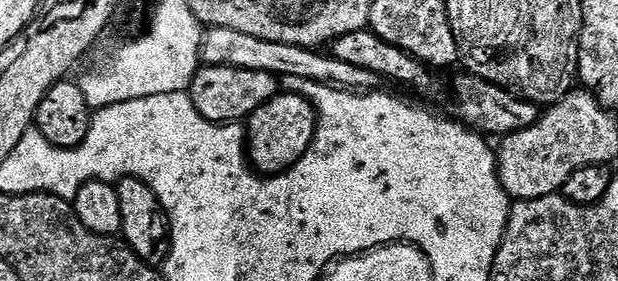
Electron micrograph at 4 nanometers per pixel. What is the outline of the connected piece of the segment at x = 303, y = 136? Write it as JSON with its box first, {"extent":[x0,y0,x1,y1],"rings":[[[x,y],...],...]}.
{"extent":[245,93,315,177],"rings":[[[302,93],[274,95],[245,121],[248,160],[264,177],[282,175],[309,149],[315,132],[315,110]]]}

